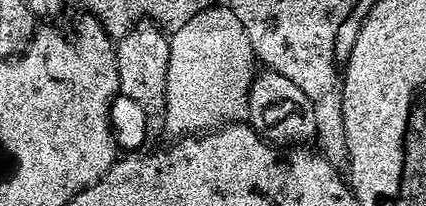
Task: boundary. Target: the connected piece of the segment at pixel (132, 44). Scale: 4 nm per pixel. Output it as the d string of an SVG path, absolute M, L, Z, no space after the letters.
M150 19L136 23L115 45L117 52L117 80L119 95L136 100L146 114L146 138L153 142L166 130L166 90L168 56L170 55L169 37L161 27Z

